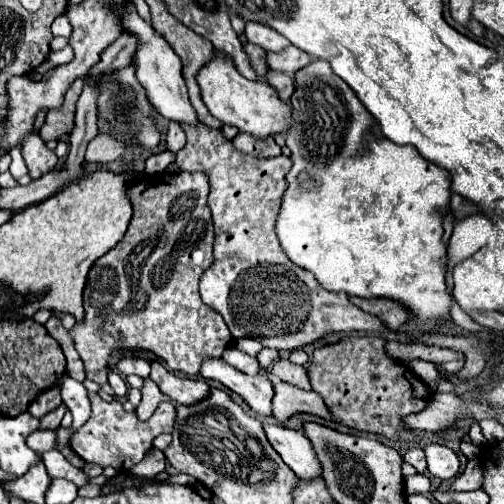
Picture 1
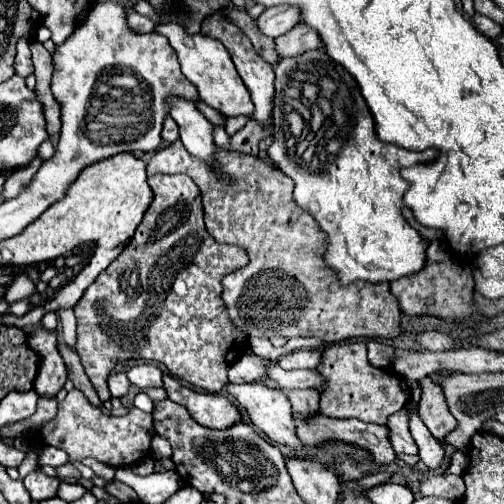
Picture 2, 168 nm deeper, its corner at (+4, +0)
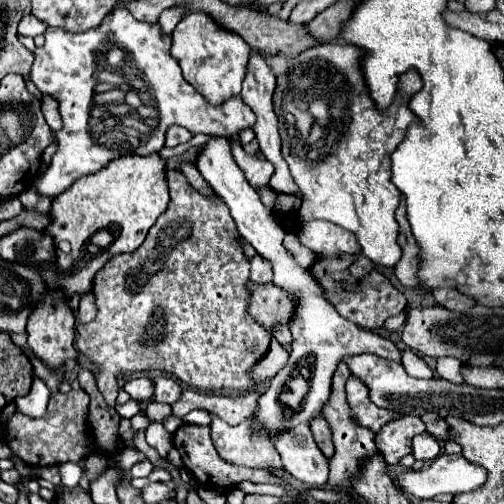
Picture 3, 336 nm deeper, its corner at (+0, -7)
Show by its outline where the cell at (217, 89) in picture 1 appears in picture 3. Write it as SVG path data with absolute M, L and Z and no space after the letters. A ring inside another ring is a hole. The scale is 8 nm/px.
M188 13L172 31L172 57L178 59L184 79L212 105L222 105L240 95L250 53L252 49L242 37L222 29L206 13Z

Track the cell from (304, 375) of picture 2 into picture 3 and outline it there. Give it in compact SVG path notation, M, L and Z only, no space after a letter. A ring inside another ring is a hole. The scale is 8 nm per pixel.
M340 363L338 369L334 371L334 375L332 375L332 393L330 393L330 399L328 399L328 403L324 405L324 411L322 411L322 417L330 423L332 441L334 441L334 447L336 447L336 453L330 459L330 479L328 479L328 483L334 485L334 487L340 487L340 489L350 489L350 477L358 471L360 463L366 457L370 457L370 455L376 453L372 431L364 429L364 427L358 427L352 421L352 417L350 417L350 409L348 409L346 393L344 393L344 385L346 385L346 379L350 375L352 375L350 369L344 363Z

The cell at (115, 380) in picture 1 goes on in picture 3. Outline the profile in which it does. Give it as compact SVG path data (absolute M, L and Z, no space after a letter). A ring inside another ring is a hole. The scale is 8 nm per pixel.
M140 377L140 379L130 379L124 387L122 387L134 401L148 401L152 397L152 381L148 377Z

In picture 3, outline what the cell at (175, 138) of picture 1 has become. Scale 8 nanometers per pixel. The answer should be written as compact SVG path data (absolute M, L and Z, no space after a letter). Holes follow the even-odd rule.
M172 125L168 131L166 131L166 147L176 147L176 145L182 145L182 143L188 143L192 139L192 133L180 125Z

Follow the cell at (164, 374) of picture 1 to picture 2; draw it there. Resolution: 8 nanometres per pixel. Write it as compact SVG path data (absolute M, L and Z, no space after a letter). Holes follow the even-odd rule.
M164 376L164 388L168 398L182 404L192 414L192 418L206 428L224 430L242 420L238 408L222 394L196 392L172 376Z

